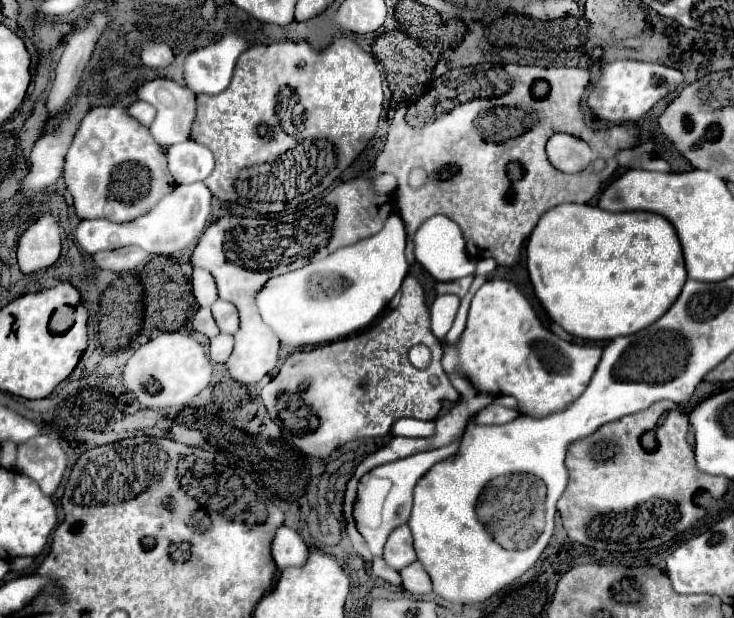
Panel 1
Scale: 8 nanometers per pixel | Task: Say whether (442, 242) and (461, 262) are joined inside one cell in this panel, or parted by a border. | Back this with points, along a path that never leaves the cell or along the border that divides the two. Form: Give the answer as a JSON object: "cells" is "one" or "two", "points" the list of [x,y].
{"cells":"one","points":[[451,252]]}

